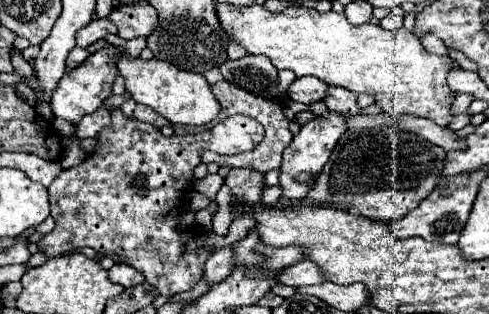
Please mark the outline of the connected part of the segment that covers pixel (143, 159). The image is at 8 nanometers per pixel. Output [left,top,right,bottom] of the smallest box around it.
[37,109,263,295]

